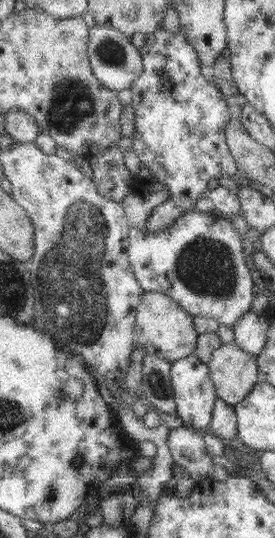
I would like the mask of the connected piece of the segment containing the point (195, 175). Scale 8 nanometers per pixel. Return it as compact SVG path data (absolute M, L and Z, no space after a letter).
M161 24L156 32L146 34L144 41L145 45L139 49L144 63L144 74L136 80L133 88L131 89L133 92L133 102L130 105L132 106L135 115L135 129L131 135L131 141L133 142L132 151L140 158L140 161L150 171L152 179L164 184L164 186L168 188L168 192L170 192L171 199L164 205L156 208L156 210L154 210L154 214L152 214L152 218L148 220L147 229L149 232L158 232L159 230L172 226L172 224L174 224L178 218L184 216L188 210L194 210L196 202L198 202L198 198L206 198L206 196L208 196L208 193L210 192L208 190L208 182L210 182L212 178L232 178L236 172L240 172L240 167L239 164L236 163L236 160L231 154L227 144L226 128L228 123L232 120L230 119L230 114L232 114L232 112L228 111L228 105L230 105L231 99L224 99L224 96L222 96L222 92L220 92L218 86L216 86L216 84L212 81L212 78L207 75L206 69L201 66L196 49L191 44L188 44L185 34L181 31L170 32L163 27L163 24Z

